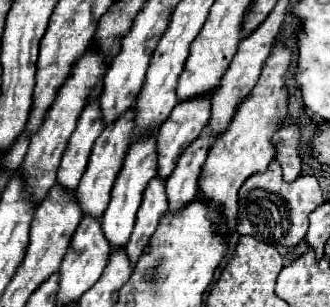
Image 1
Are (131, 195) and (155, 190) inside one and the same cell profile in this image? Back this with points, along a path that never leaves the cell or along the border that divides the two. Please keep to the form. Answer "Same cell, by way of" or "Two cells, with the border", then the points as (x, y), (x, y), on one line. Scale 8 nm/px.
Two cells, with the border (124, 248), (131, 238), (136, 214), (142, 203), (142, 194), (145, 192), (149, 181), (152, 181), (153, 177), (157, 176)

